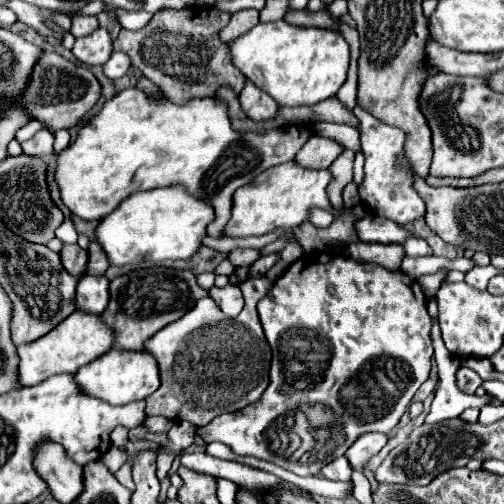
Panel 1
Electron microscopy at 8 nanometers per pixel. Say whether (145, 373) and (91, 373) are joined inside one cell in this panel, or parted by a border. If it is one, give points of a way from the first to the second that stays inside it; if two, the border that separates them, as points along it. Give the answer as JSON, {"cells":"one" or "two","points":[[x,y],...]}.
{"cells":"one","points":[[101,379]]}

